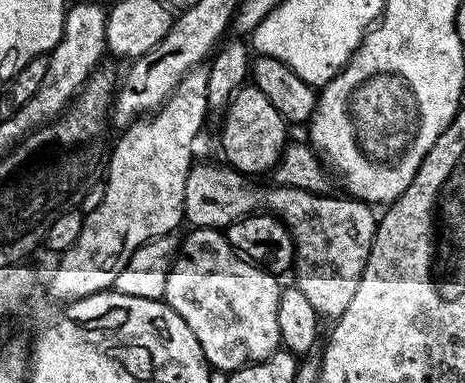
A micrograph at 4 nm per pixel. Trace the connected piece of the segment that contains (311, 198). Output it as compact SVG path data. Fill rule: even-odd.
M196 163L186 175L184 221L197 229L223 230L224 217L239 219L261 211L279 217L290 231L296 248L294 288L306 295L321 318L340 317L342 311L350 307L350 299L362 279L366 259L372 250L378 224L377 214L372 214L373 206L348 195L332 197L275 183L251 185L245 174L227 163L219 164Z

